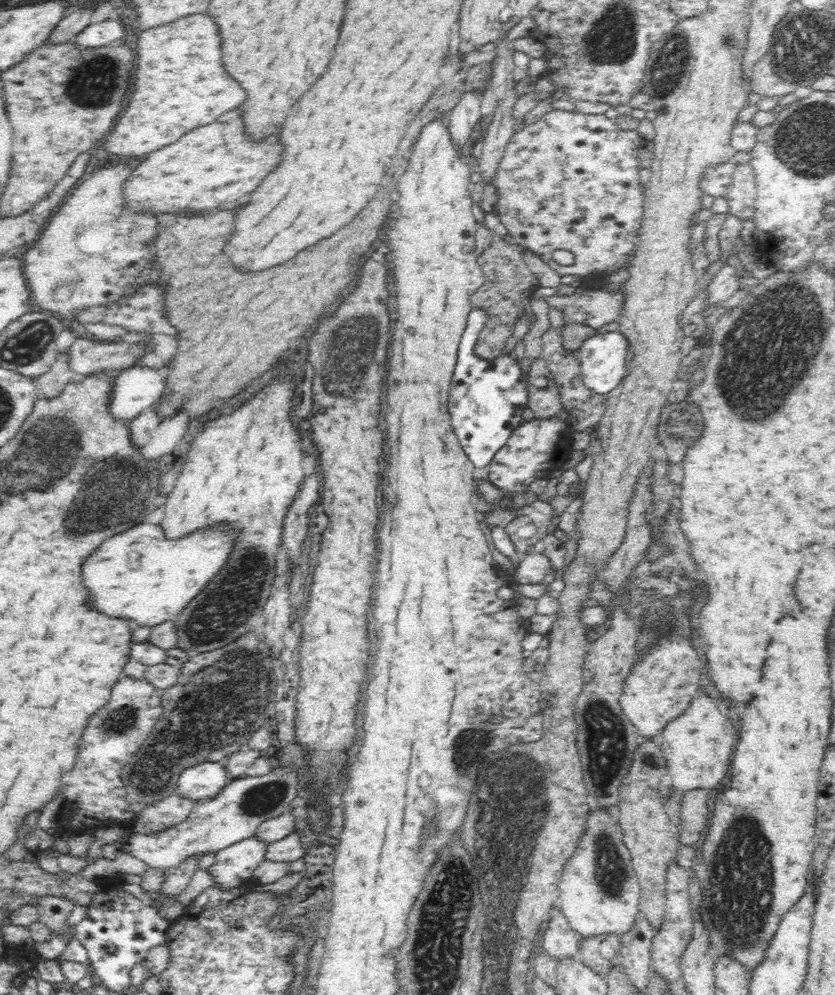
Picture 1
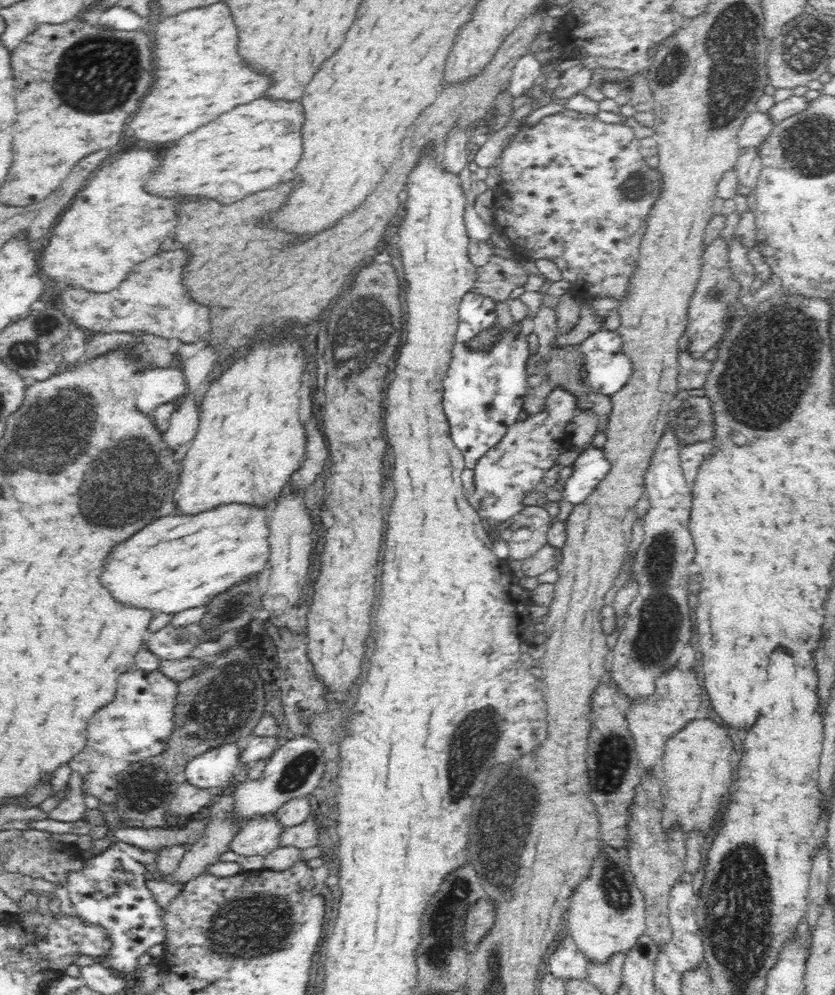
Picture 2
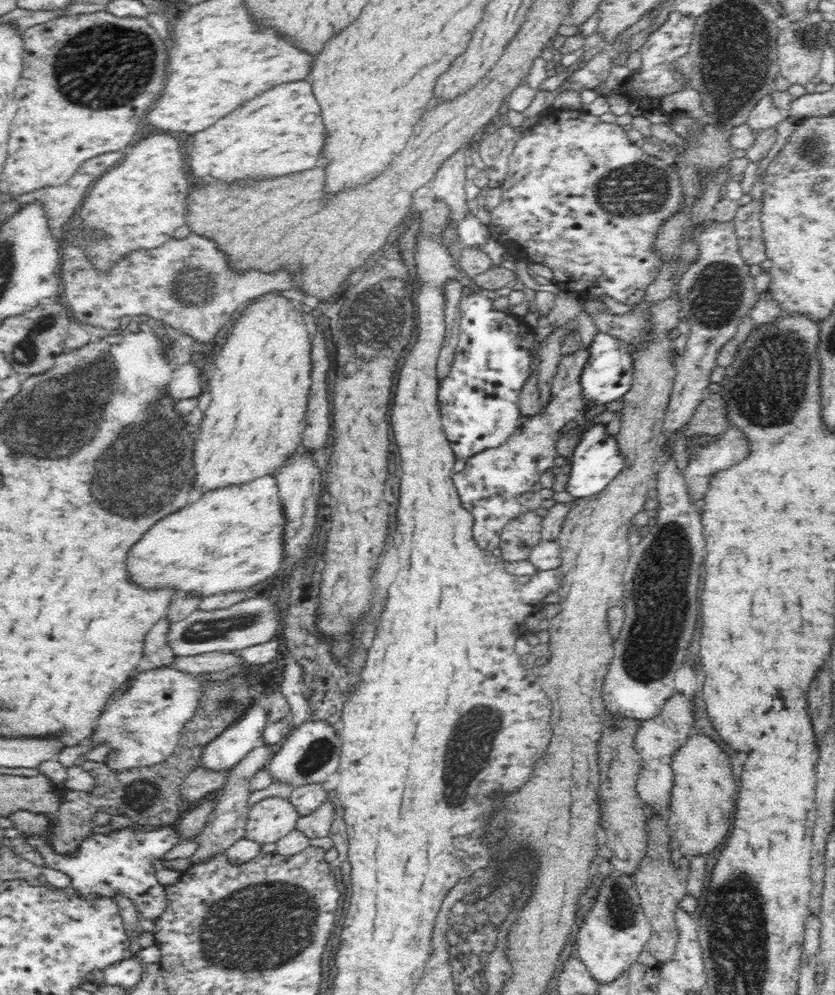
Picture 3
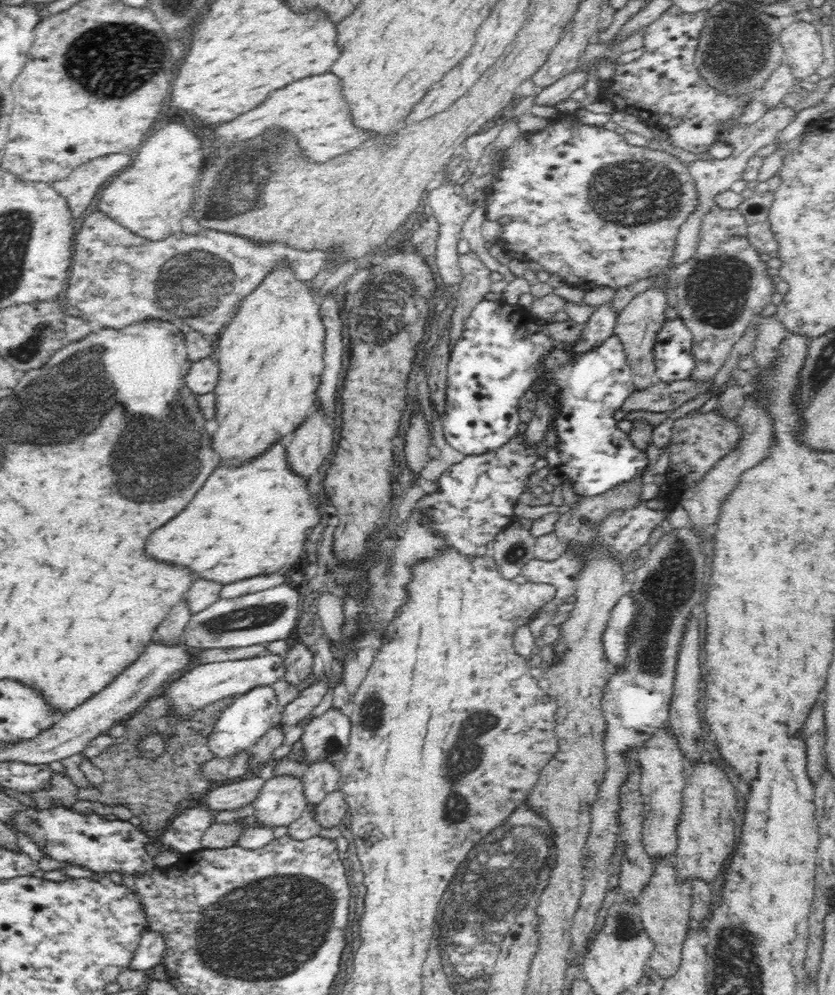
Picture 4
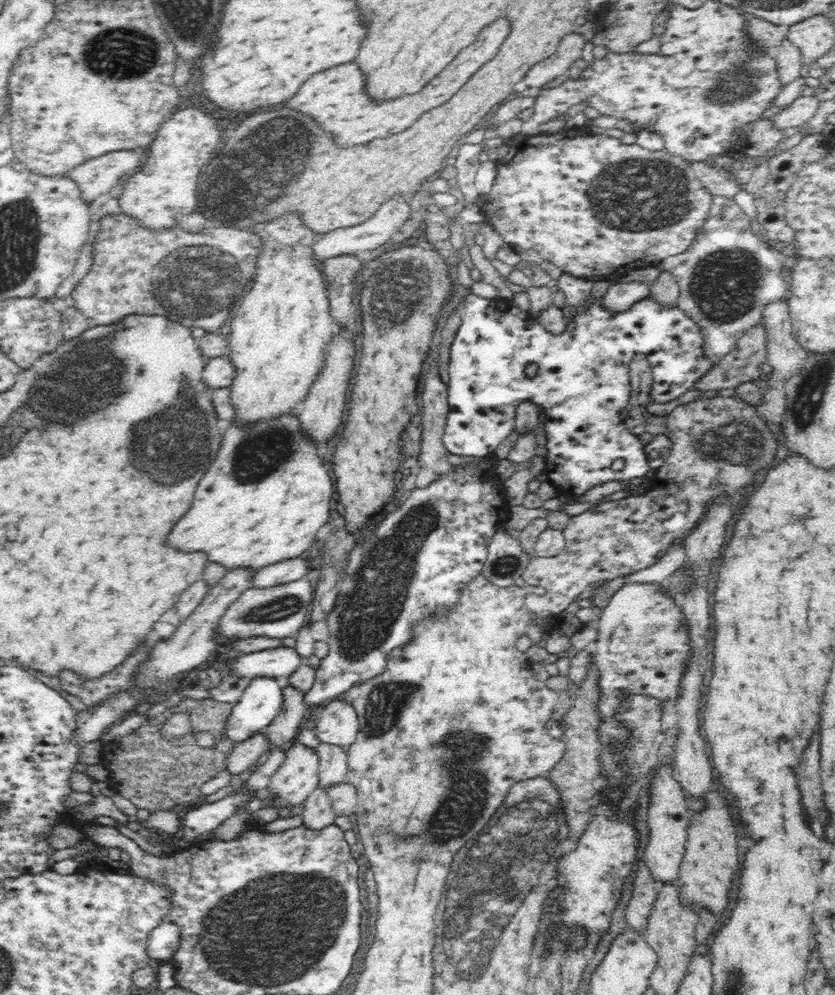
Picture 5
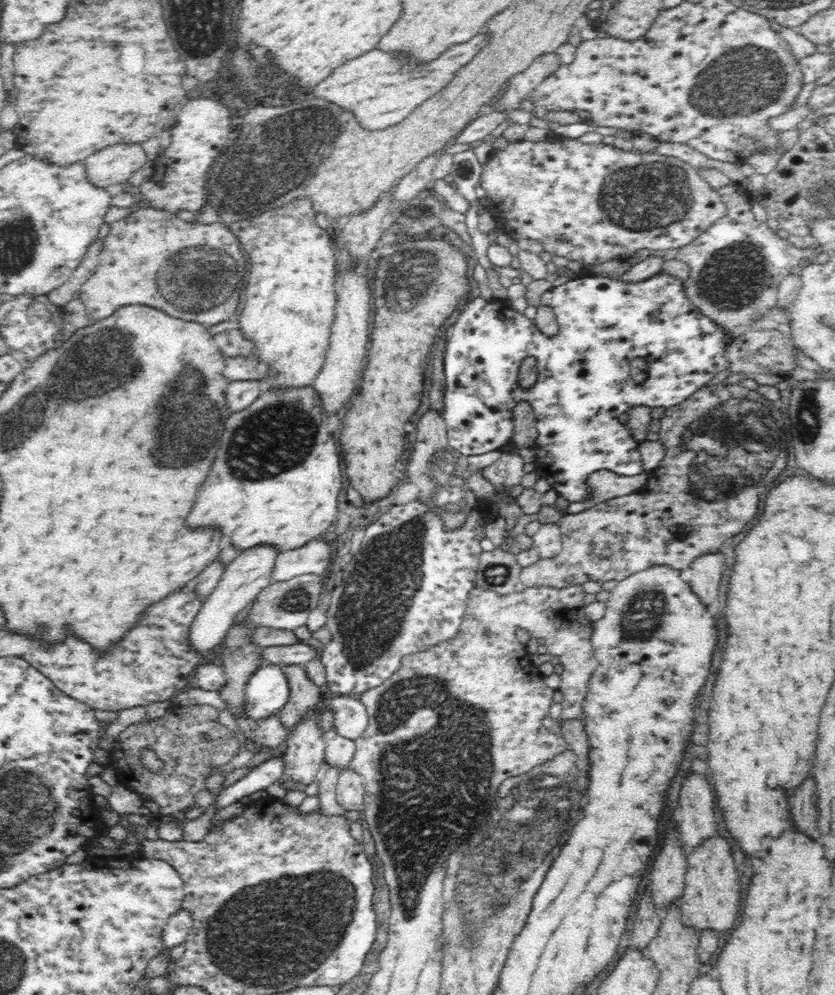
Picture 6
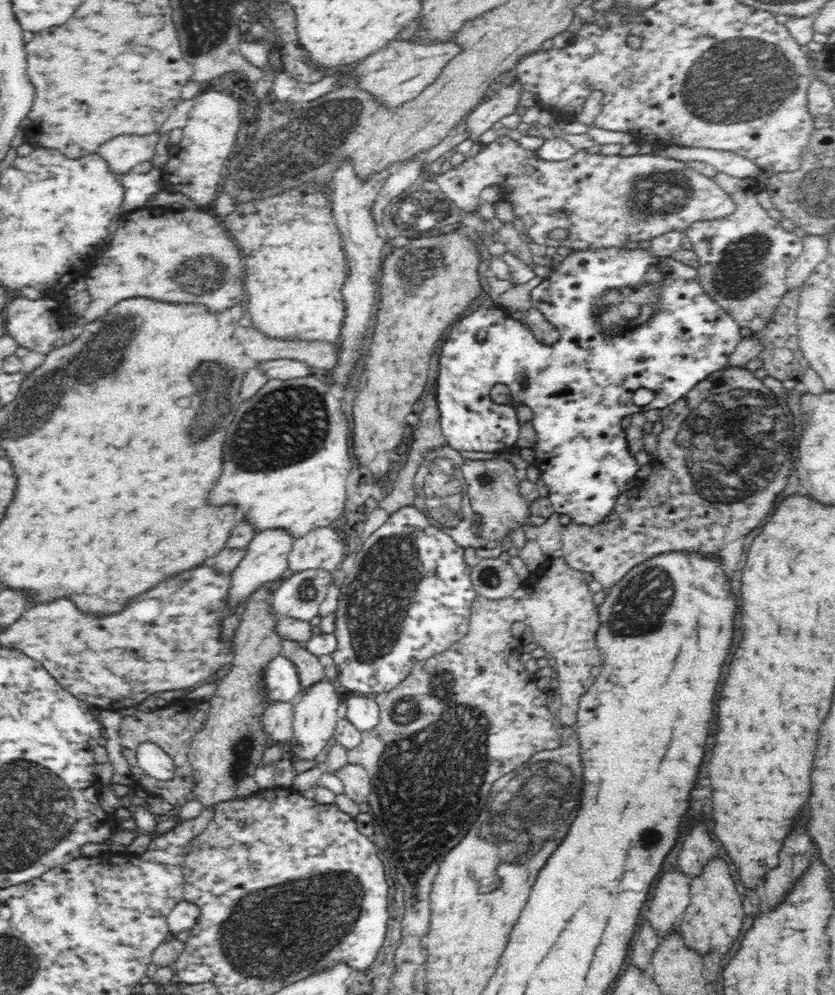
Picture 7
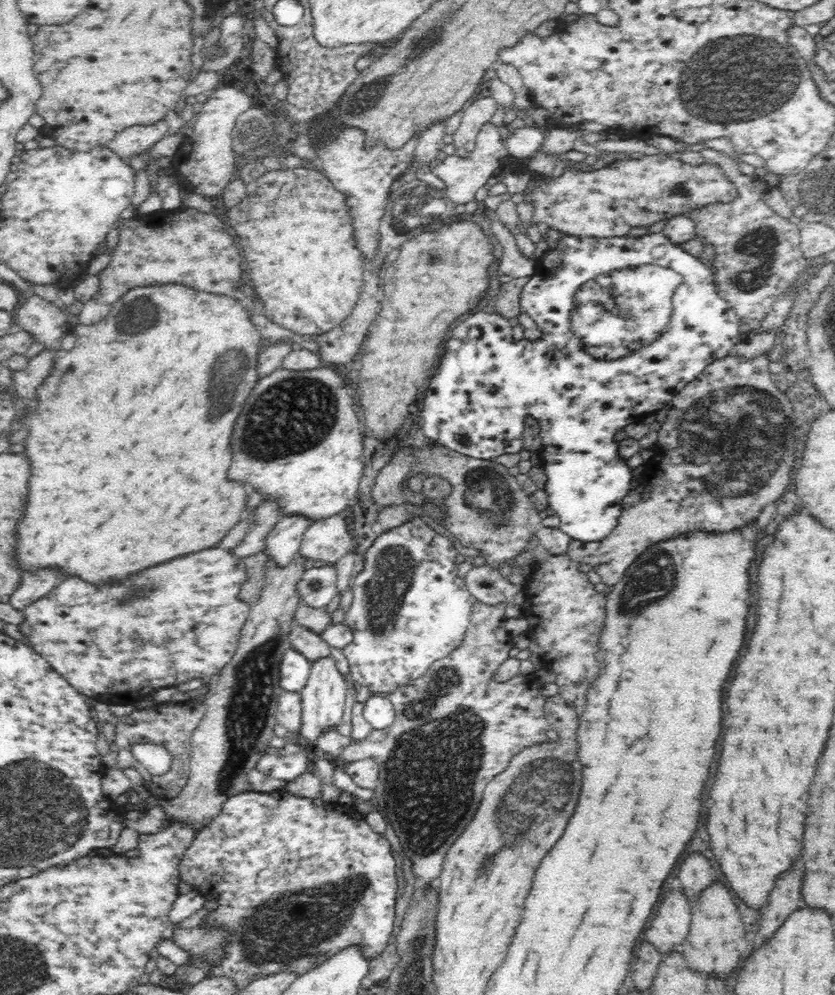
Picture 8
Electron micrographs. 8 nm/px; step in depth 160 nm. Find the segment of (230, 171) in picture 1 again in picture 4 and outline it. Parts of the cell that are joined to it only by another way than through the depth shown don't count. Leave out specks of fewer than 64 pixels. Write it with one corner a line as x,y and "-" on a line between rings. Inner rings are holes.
332,74
310,76
304,80
296,80
284,88
278,88
256,110
244,112
236,120
220,124
216,128
214,138
220,140
224,148
230,148
236,142
256,138
264,132
268,132
270,128
280,128
280,130
284,130
284,134
296,138
296,142
302,148
302,156
312,162
318,162
318,164
326,162
334,156
340,156
372,138
370,134
358,132
352,126
352,118
348,114
348,104
344,102
342,92
340,92
340,80

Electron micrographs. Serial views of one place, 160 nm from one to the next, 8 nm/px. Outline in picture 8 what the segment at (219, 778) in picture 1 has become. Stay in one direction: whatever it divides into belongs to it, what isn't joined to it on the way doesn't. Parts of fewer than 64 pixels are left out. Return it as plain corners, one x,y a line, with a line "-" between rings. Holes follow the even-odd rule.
290,648
280,663
280,686
288,692
301,692
311,673
311,664
305,656

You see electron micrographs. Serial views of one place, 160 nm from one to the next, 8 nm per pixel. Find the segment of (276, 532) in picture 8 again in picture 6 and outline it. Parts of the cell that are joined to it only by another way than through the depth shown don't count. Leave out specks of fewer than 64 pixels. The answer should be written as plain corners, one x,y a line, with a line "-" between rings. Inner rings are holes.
260,544
260,546
252,546
248,550
240,551
239,555
226,566
216,588
199,608
199,613
196,614
191,624
189,644
193,650
209,655
212,648
216,648
218,644
224,642
228,630
236,620
251,605
256,596
259,596
260,591
274,581
273,568
279,554
280,552
275,546

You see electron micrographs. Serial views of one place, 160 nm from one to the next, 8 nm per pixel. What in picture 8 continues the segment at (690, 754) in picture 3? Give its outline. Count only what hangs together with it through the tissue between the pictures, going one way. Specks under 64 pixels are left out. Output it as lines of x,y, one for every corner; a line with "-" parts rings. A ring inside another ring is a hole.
712,882
692,902
688,937
676,946
675,951
684,956
692,971
704,974
705,978
710,974
727,978
727,974
734,968
738,970
740,952
737,948
738,942
744,939
744,932
742,916
734,904
730,890
720,882

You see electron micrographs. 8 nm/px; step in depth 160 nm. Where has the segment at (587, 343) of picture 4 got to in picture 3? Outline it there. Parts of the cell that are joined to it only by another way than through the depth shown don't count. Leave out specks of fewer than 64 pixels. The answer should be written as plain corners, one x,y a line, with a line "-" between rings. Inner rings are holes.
589,348
576,350
560,358
558,372
554,376
550,402
538,414
519,425
506,439
504,444
479,452
466,461
462,472
453,475
462,507
472,513
473,536
478,547
492,551
498,548
504,526
522,512
520,496
532,492
532,486
538,482
540,474
552,469
556,453
556,442
560,430
567,430
574,425
574,418
584,409
584,395
580,385
580,374
589,357

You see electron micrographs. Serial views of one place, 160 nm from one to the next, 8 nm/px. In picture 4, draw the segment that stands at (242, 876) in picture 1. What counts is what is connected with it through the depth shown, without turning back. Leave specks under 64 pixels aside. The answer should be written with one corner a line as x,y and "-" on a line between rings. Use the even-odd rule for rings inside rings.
282,775
267,780
251,802
262,827
288,826
302,816
307,808
303,782
296,777

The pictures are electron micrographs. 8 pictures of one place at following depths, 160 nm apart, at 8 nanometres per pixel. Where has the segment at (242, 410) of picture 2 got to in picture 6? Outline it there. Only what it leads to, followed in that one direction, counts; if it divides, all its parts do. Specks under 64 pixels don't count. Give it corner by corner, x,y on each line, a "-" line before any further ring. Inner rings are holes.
296,198
254,216
229,225
230,231
240,239
240,244
249,260
248,276
244,289
244,308
238,313
235,322
244,338
255,344
253,354
258,362
271,368
273,375
261,381
263,390
272,388
300,388
312,384
324,364
335,319
337,295
334,282
338,275
336,268
337,252
330,244
330,236
316,224
316,210
308,198

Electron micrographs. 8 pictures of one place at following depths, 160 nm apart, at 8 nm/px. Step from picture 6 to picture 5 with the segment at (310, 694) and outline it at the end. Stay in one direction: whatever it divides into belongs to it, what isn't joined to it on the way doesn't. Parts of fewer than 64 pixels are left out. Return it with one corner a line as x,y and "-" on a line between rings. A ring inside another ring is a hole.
283,680
283,705
276,718
265,728
270,746
282,746
293,742
300,732
299,726
305,722
311,707
303,701
305,692
298,690

